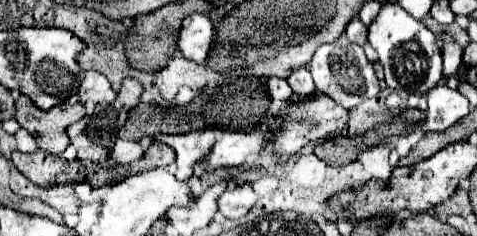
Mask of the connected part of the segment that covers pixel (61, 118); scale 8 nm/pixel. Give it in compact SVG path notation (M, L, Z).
M28 96L16 100L16 122L36 136L40 150L50 154L60 154L68 148L70 140L66 128L84 116L84 106L78 104L58 104L44 112L32 104Z

